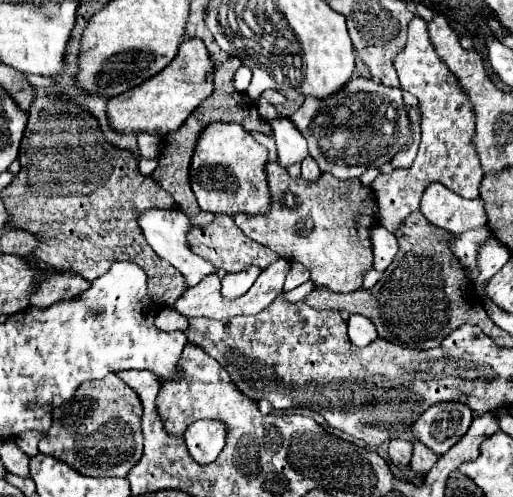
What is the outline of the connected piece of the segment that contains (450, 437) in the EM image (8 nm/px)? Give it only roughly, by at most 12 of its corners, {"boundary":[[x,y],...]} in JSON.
{"boundary":[[436,403],[412,437],[444,455],[472,423],[464,403]]}

